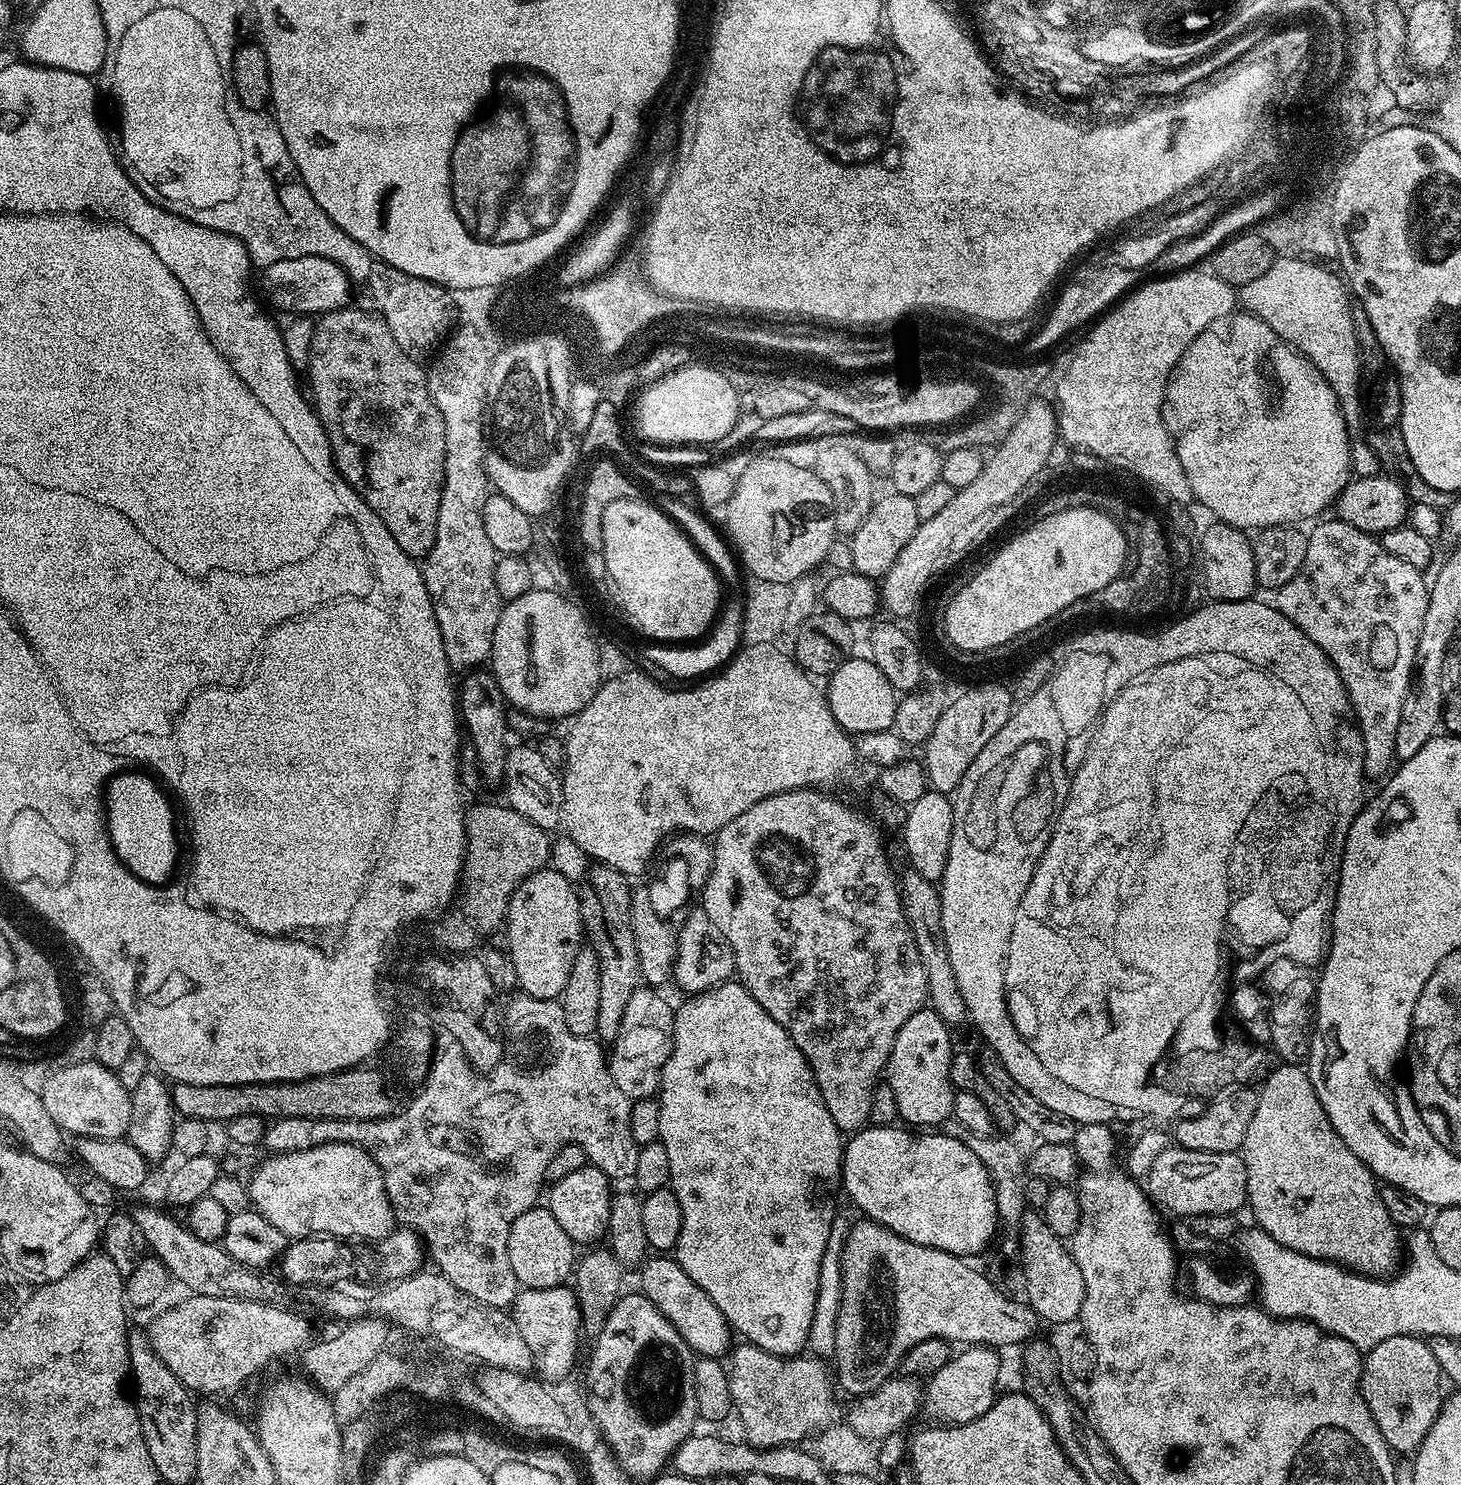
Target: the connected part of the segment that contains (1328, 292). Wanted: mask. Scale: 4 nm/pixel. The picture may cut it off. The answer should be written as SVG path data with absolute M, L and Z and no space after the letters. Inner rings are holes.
M1276 259L1267 276L1260 277L1248 288L1238 288L1238 300L1243 311L1266 322L1274 334L1302 353L1320 371L1322 378L1330 382L1344 411L1344 419L1355 422L1362 403L1361 373L1356 369L1356 358L1362 353L1362 346L1356 341L1358 324L1352 321L1353 305L1344 300L1336 280L1308 265L1283 263Z

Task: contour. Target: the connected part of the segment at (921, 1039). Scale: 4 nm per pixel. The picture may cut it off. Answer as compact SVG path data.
M925 1006L906 1018L906 1026L902 1026L902 1030L898 1030L898 1038L894 1038L886 1069L886 1084L893 1091L899 1119L905 1125L932 1130L935 1124L936 1127L943 1125L953 1115L957 1089L950 1076L954 1047L948 1032L951 1032L949 1025L938 1018L931 1007Z

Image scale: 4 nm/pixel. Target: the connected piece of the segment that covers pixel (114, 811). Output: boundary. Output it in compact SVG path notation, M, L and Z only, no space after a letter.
M124 770L108 781L104 798L108 836L119 860L140 881L163 885L175 875L180 858L180 846L178 842L176 844L174 830L176 816L162 792L163 787L151 775L140 772Z

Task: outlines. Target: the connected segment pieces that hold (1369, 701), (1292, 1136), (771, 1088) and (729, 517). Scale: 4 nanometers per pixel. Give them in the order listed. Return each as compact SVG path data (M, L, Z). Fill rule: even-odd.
M1331 518L1332 520L1321 519L1316 529L1308 532L1308 545L1306 546L1306 558L1302 558L1302 570L1298 570L1298 574L1294 574L1294 578L1290 578L1290 582L1286 582L1286 586L1282 586L1275 593L1274 607L1278 609L1283 616L1290 618L1290 622L1294 622L1294 626L1298 626L1298 630L1302 630L1302 634L1306 634L1306 638L1310 638L1310 642L1314 642L1326 654L1326 658L1330 658L1330 662L1338 670L1338 674L1342 678L1342 682L1346 686L1346 694L1352 703L1352 713L1356 716L1356 726L1360 730L1360 746L1362 749L1362 763L1364 765L1365 777L1372 776L1387 777L1393 771L1394 761L1396 760L1396 747L1394 746L1394 738L1398 734L1398 718L1402 718L1402 702L1406 702L1406 694L1412 686L1412 674L1416 666L1416 647L1418 646L1418 634L1422 630L1422 618L1426 618L1426 606L1428 605L1428 589L1429 581L1424 572L1414 570L1414 566L1410 566L1406 562L1402 562L1402 558L1394 558L1394 554L1390 554L1385 550L1379 542L1379 539L1373 533L1363 532L1354 526L1350 526L1346 522L1342 522L1339 518Z
M1281 1063L1279 1067L1265 1078L1264 1085L1259 1085L1254 1118L1250 1118L1250 1130L1246 1130L1242 1149L1244 1165L1246 1166L1246 1186L1248 1187L1246 1204L1249 1209L1252 1207L1252 1216L1256 1219L1253 1220L1255 1227L1270 1234L1270 1238L1274 1238L1274 1242L1278 1242L1290 1250L1298 1250L1298 1254L1306 1254L1315 1260L1328 1260L1332 1264L1339 1264L1341 1268L1347 1268L1361 1274L1391 1273L1397 1267L1402 1256L1402 1232L1390 1218L1390 1214L1382 1202L1376 1177L1362 1162L1362 1158L1358 1158L1358 1154L1354 1154L1354 1150L1350 1150L1350 1146L1346 1146L1346 1142L1342 1142L1342 1138L1334 1130L1322 1102L1318 1102L1318 1094L1310 1082L1307 1071L1298 1064Z
M725 982L719 984L717 988L708 988L705 992L689 995L685 1000L688 1001L681 1008L677 1007L674 1012L676 1021L672 1031L672 1049L670 1050L670 1058L666 1058L660 1071L660 1091L658 1093L660 1105L659 1143L666 1146L666 1154L670 1157L670 1187L673 1194L678 1198L678 1206L682 1206L682 1234L678 1234L674 1259L682 1266L682 1270L686 1270L686 1274L690 1274L690 1278L694 1278L694 1282L699 1288L706 1290L706 1294L710 1294L714 1306L718 1306L718 1310L722 1310L722 1314L727 1318L733 1333L739 1334L741 1332L747 1343L758 1346L775 1356L799 1356L808 1347L808 1331L811 1328L811 1320L814 1318L816 1299L819 1294L819 1270L822 1269L823 1254L826 1252L827 1240L830 1238L831 1223L838 1215L836 1200L832 1195L836 1191L839 1193L842 1188L845 1141L842 1139L841 1130L834 1122L834 1118L830 1118L830 1110L826 1110L826 1102L822 1102L822 1094L818 1090L808 1059L804 1057L802 1050L798 1050L798 1046L794 1046L794 1038L790 1038L790 1034L786 1034L786 1030L782 1030L782 1026L778 1026L778 1022L774 1022L774 1018L770 1018L770 1014L766 1014L766 1010L762 1010L762 1006L758 1006L758 1002L754 1002L754 998L744 989L743 984Z
M760 456L750 461L741 470L740 476L738 472L723 512L724 520L728 523L727 535L738 553L739 563L745 569L748 567L757 581L782 584L815 573L815 568L825 563L831 544L838 539L834 498L826 482L822 482L811 467L803 468L780 456Z

